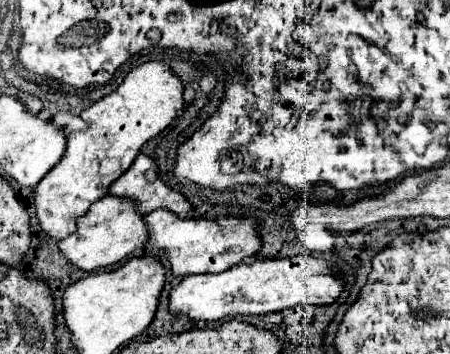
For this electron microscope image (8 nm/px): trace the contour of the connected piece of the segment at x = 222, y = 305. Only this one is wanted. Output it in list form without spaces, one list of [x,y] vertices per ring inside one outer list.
[[[298,255],[286,259],[256,259],[216,275],[184,277],[168,295],[168,311],[172,315],[186,315],[194,321],[222,321],[242,315],[264,315],[282,311],[300,303],[330,305],[340,295],[344,281],[330,267],[328,261],[312,255]]]

